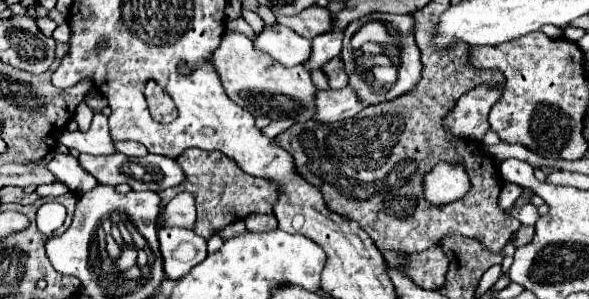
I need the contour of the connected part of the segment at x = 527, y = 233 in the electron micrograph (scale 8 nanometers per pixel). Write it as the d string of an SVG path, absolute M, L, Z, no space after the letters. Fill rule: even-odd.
M522 225L521 228L516 232L515 236L515 247L523 246L528 244L534 236L534 228L532 226Z

